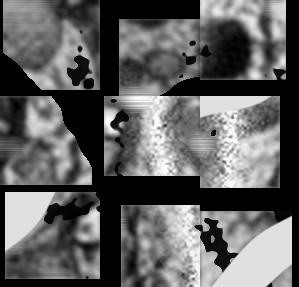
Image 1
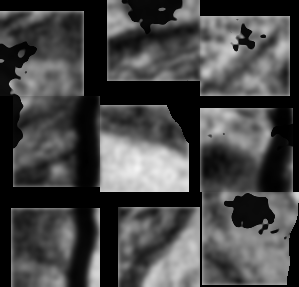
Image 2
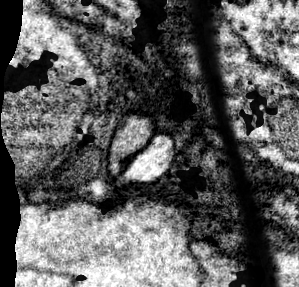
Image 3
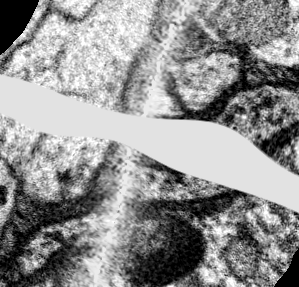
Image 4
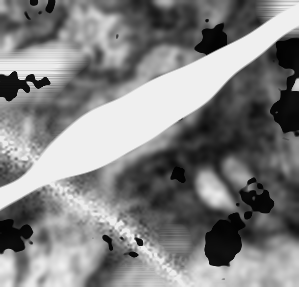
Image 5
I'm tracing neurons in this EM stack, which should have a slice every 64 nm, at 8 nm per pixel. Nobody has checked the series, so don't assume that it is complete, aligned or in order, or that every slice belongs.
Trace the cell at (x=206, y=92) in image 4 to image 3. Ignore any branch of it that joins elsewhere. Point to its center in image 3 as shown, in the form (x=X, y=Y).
(x=133, y=135)

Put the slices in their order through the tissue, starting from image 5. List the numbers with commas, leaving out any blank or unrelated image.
5, 3, 2, 1, 4

